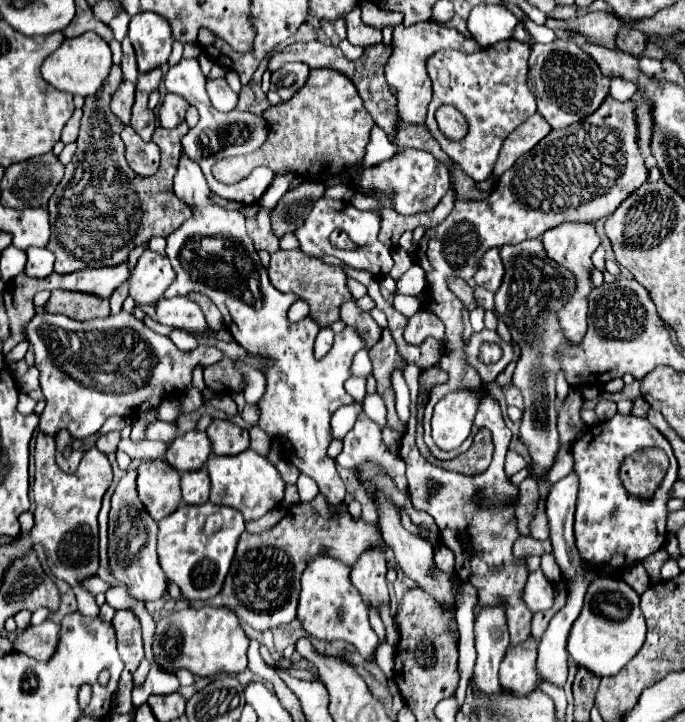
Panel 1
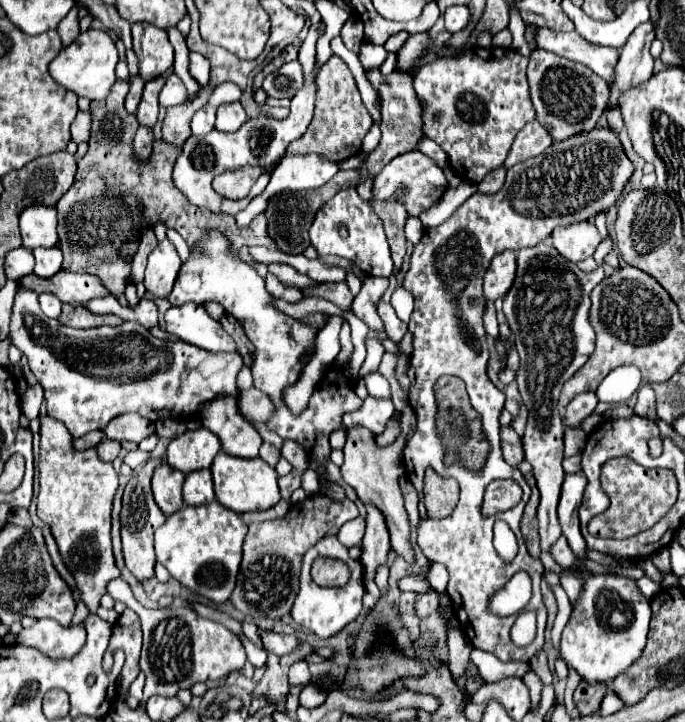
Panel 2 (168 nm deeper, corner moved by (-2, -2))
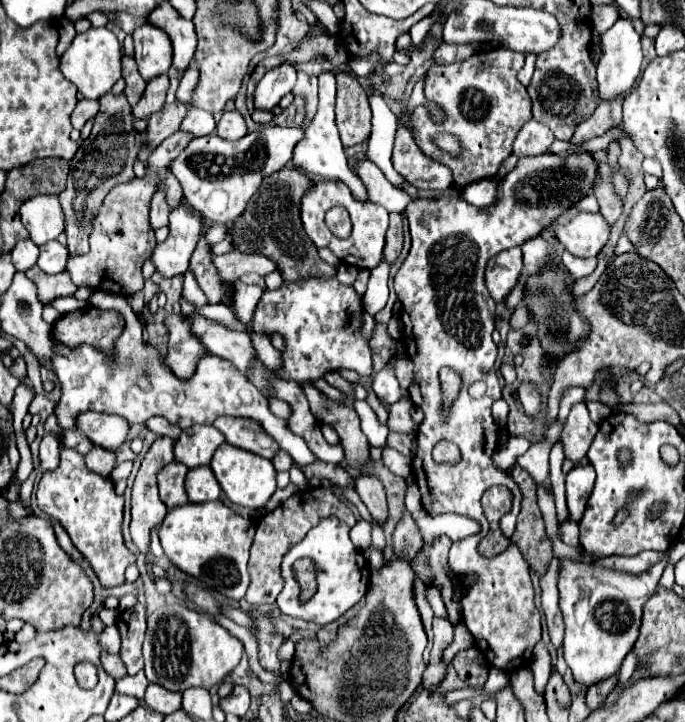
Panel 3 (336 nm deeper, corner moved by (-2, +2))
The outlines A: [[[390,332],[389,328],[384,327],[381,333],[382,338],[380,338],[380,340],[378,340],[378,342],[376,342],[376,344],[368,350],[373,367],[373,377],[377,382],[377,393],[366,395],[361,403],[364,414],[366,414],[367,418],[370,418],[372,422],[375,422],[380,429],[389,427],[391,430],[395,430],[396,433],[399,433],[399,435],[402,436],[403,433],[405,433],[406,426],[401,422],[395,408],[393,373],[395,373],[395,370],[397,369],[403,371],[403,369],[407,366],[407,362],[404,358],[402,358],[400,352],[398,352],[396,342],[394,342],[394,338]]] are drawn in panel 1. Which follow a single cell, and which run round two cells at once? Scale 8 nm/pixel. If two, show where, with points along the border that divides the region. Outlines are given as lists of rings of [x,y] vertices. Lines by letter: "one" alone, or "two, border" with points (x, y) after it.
A: two, border (377, 392), (385, 405), (387, 426)

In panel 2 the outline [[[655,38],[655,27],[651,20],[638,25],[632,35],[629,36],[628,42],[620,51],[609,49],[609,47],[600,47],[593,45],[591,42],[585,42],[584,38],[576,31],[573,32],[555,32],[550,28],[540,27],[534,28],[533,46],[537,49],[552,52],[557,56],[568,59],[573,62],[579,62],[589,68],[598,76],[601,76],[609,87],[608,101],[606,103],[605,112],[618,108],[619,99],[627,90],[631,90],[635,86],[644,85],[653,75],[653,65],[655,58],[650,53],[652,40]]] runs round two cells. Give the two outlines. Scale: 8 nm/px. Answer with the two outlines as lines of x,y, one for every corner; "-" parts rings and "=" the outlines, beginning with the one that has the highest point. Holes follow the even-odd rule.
651,20
638,25
628,42
619,51
618,63
613,71
613,78
608,83
609,95
605,112
618,108
619,99
627,90
644,85
653,75
655,58
650,53
655,27
=
545,27
534,28
533,46
589,66
606,83
613,78
613,71
619,57
619,51
585,42
576,31
555,32

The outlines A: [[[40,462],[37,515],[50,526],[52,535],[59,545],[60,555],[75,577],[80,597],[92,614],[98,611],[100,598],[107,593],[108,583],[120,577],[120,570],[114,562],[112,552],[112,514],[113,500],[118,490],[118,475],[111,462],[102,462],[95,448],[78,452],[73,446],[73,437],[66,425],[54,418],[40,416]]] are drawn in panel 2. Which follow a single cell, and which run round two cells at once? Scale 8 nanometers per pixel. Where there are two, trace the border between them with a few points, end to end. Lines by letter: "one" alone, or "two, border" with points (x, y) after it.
A: one

